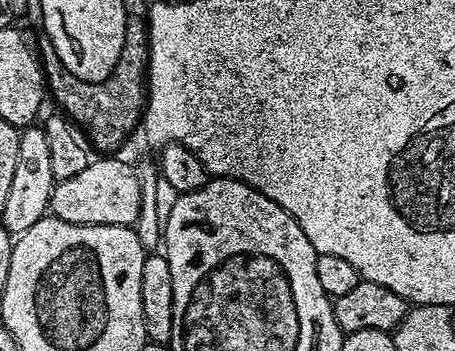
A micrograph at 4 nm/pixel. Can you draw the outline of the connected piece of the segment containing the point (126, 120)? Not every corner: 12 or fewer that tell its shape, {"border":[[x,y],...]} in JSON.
{"border":[[126,21],[103,81],[36,52],[49,96],[99,154],[139,128],[148,100],[148,21]]}

